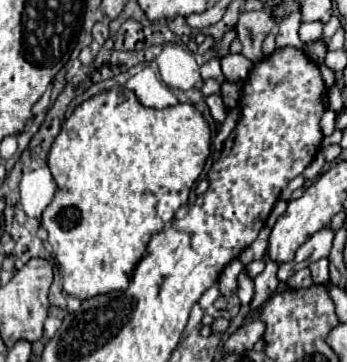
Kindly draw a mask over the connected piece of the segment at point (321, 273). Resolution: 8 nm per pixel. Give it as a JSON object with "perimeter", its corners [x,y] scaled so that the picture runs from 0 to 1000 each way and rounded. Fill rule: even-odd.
{"perimeter":[[[919,715],[890,732],[902,782],[942,782],[948,776],[948,715]]]}

